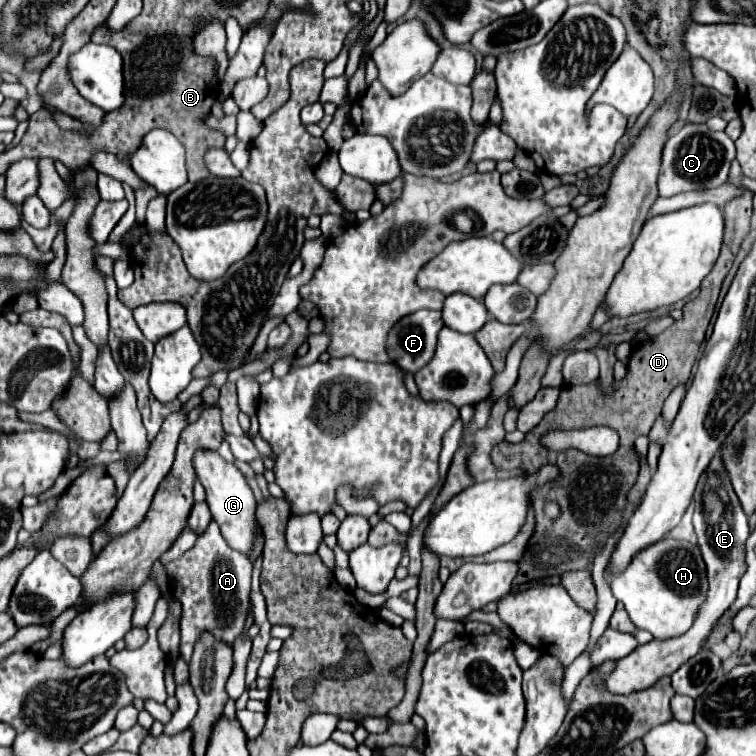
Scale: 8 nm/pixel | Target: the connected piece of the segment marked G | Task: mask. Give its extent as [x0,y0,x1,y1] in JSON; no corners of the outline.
[192,450,256,554]

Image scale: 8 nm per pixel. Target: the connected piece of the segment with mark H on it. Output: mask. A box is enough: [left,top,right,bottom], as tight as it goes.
[608,538,708,640]

